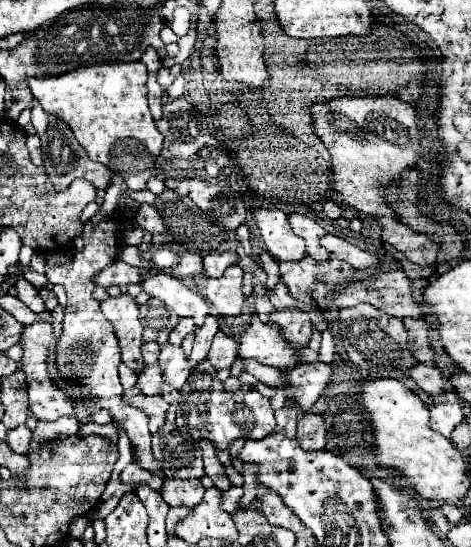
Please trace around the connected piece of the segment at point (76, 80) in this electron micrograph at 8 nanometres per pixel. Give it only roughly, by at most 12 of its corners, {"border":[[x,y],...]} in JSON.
{"border":[[143,62],[27,78],[89,158],[145,190],[163,134]]}

